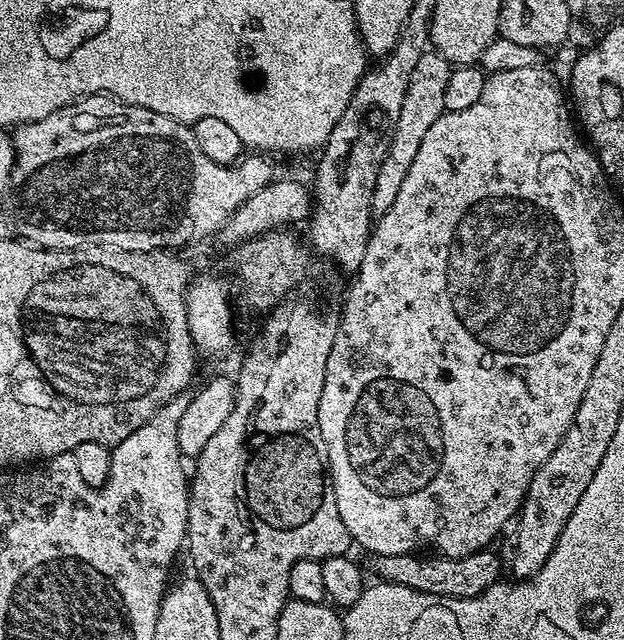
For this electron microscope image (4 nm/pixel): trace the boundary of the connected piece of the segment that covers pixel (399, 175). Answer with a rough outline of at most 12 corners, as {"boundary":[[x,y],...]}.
{"boundary":[[434,49],[417,61],[389,153],[372,216],[389,213],[445,111],[453,64]]}

